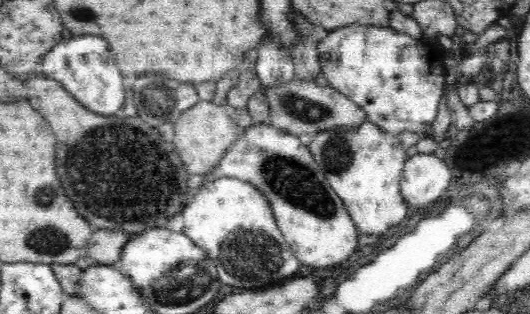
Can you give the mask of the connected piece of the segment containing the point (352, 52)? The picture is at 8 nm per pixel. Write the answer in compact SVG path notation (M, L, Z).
M354 23L338 30L323 32L317 51L321 75L326 77L328 85L362 107L367 114L366 119L371 123L391 135L398 136L403 131L411 131L423 138L429 138L447 73L441 49L436 41L415 39L414 36L395 31L391 27L365 27Z

